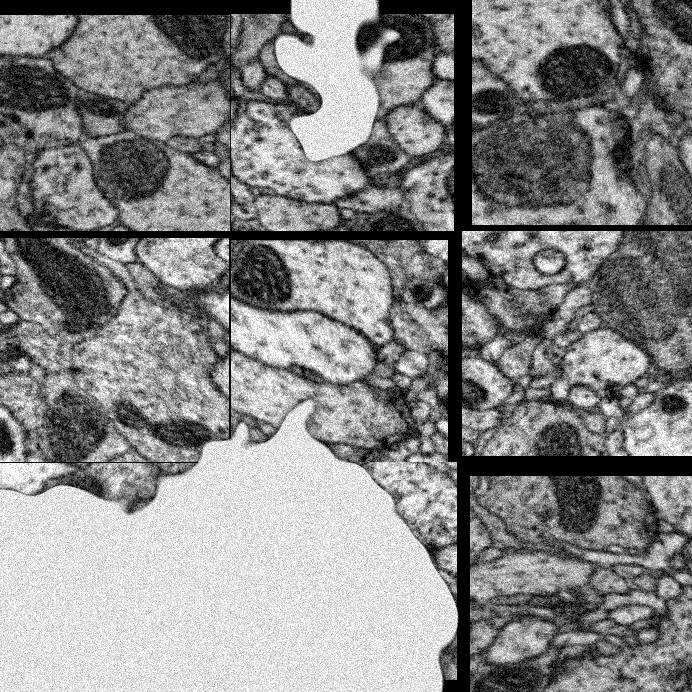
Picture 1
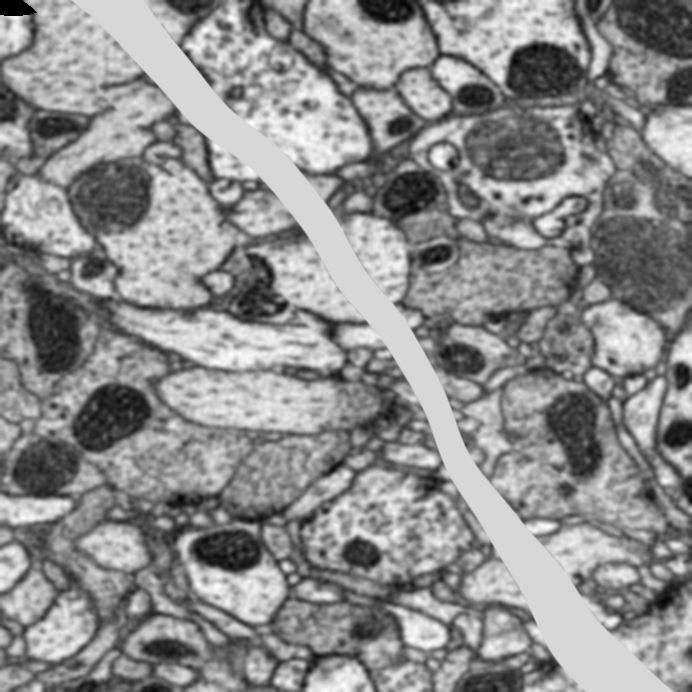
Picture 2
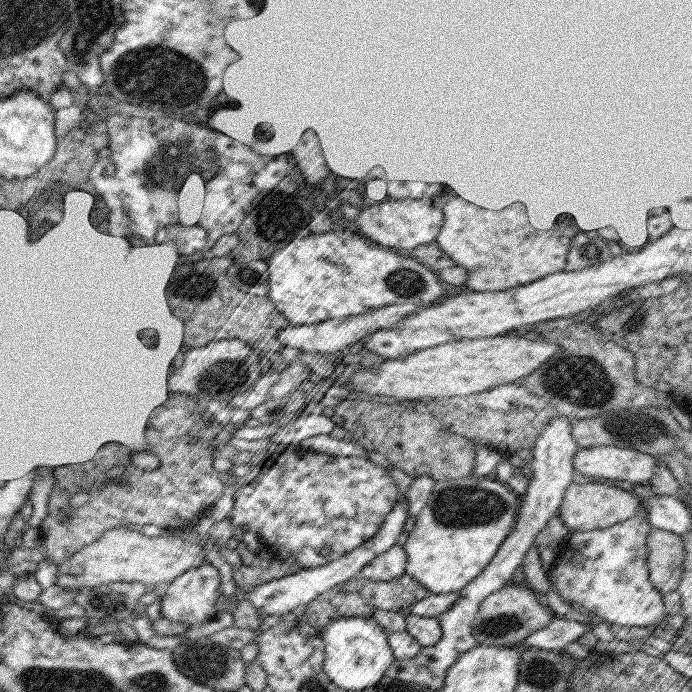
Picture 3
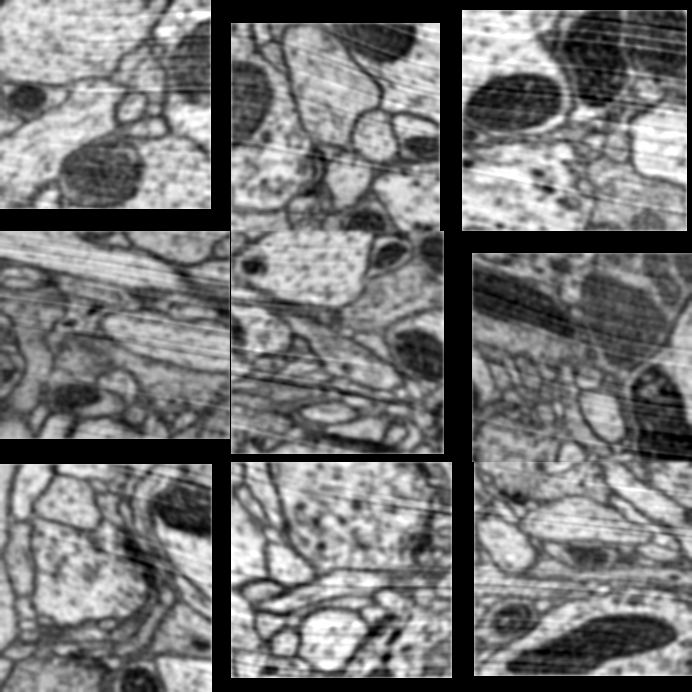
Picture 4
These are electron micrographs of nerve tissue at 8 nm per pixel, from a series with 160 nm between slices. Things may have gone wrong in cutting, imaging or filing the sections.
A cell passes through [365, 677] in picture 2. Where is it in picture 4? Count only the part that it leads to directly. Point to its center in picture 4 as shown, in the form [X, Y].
[329, 641]

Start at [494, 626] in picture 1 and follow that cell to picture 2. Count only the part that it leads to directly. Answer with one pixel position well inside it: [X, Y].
[456, 663]

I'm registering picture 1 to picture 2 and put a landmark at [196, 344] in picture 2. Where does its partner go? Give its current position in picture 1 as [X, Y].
[217, 316]

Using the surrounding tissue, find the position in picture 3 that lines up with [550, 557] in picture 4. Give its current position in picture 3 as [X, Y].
[157, 591]

